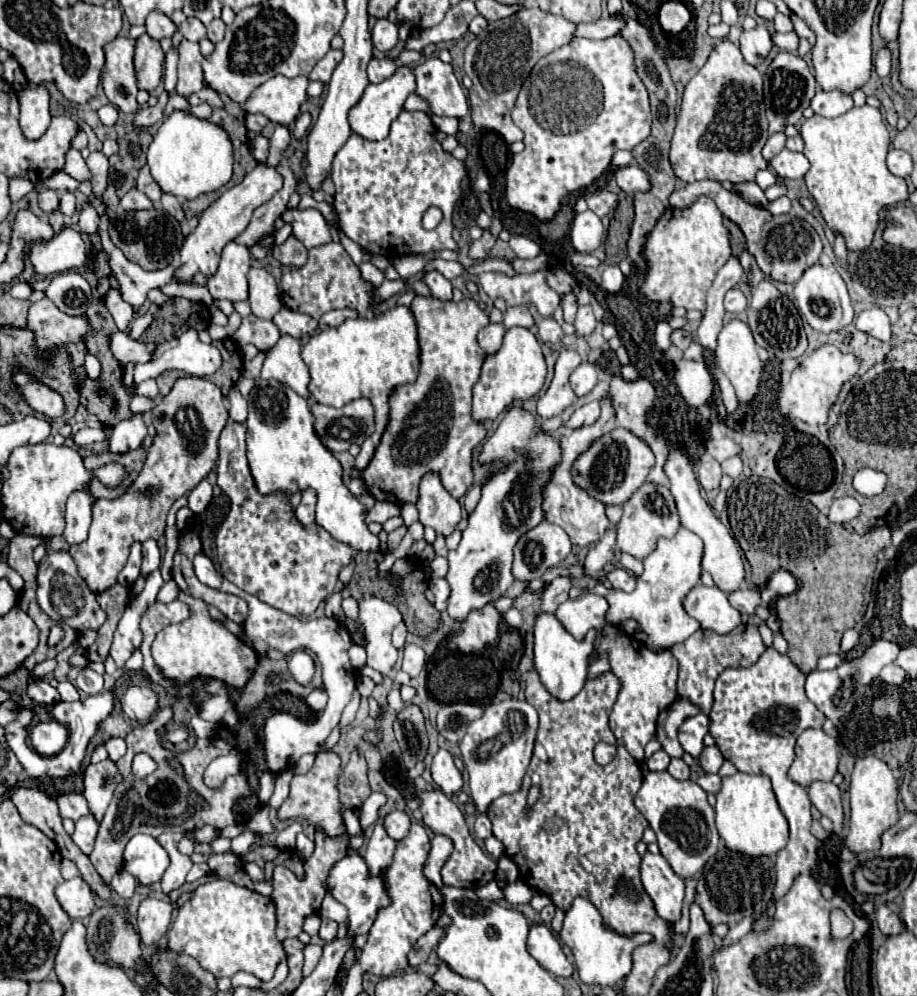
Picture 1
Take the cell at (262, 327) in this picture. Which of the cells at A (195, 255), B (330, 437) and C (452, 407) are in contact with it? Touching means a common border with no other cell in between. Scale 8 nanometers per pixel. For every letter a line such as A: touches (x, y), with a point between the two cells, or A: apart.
A: apart
B: apart
C: apart

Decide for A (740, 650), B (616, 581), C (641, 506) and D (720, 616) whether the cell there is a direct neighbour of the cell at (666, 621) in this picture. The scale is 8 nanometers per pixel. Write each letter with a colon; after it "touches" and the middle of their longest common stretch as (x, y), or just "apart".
A: touches (685, 639)
B: touches (627, 591)
C: touches (656, 542)
D: touches (686, 610)

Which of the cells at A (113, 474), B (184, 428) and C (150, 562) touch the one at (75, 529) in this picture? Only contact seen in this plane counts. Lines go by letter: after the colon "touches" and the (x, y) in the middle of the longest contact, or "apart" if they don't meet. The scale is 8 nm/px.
A: touches (65, 506)
B: touches (88, 528)
C: apart

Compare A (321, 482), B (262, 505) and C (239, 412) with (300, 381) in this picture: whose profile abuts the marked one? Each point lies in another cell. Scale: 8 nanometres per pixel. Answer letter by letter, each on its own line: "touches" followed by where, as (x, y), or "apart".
A: touches (288, 387)
B: apart
C: apart

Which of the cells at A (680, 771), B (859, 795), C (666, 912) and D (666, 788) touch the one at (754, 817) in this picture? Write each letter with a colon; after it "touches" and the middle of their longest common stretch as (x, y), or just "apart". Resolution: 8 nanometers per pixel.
A: apart
B: apart
C: apart
D: touches (716, 826)

